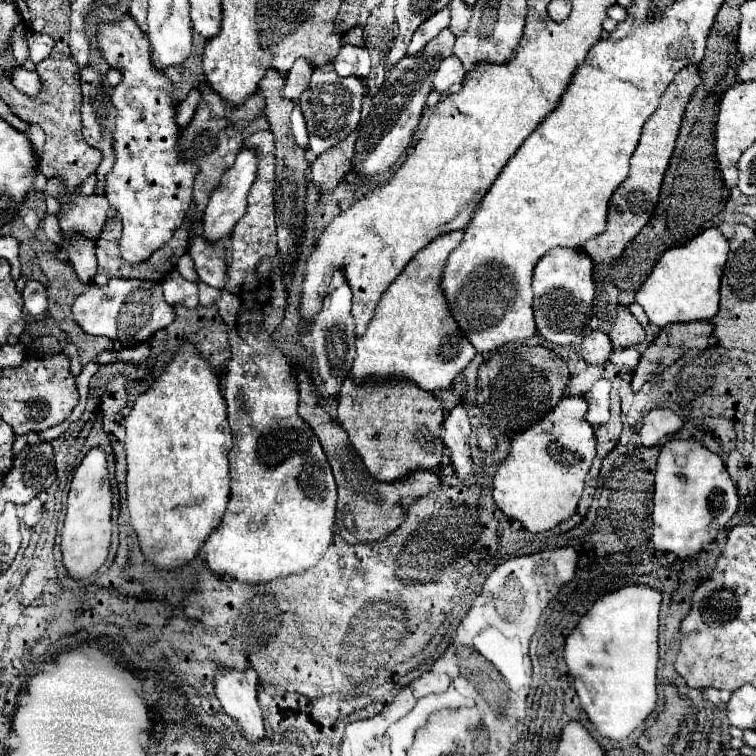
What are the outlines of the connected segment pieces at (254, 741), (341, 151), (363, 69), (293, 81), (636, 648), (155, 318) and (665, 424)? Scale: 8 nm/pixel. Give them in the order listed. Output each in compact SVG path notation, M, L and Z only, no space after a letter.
M252 669L240 673L240 671L224 671L216 677L216 695L222 703L222 709L238 723L242 739L250 745L258 745L266 739L266 731L264 731L264 721L262 721L262 711L256 699L258 693L258 677Z
M348 141L340 142L340 145L334 145L330 151L322 153L310 167L312 185L320 193L330 193L350 169L352 155L354 155L354 145L350 145Z
M344 45L334 59L334 69L340 77L356 75L356 77L368 77L370 73L370 57L368 49L360 49L354 45Z
M298 59L294 67L288 71L286 85L284 85L284 95L288 99L298 99L300 93L308 87L312 75L312 67L306 63L306 59Z
M630 585L598 599L566 639L566 665L594 729L612 741L628 739L656 709L658 615L662 595Z
M112 279L106 287L90 285L88 291L82 293L72 305L72 315L88 335L104 335L118 341L122 347L136 347L174 321L174 307L164 301L160 283Z
M652 409L640 427L640 437L644 447L654 447L664 439L680 433L684 429L684 421L670 409Z

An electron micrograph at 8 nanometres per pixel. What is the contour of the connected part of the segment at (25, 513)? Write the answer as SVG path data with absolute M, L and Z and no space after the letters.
M32 499L22 507L22 521L28 527L34 527L40 521L40 515L42 515L42 503L38 499Z

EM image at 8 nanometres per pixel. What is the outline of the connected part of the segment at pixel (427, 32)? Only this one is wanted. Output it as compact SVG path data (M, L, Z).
M442 9L442 11L434 13L430 19L426 19L426 23L422 23L416 29L416 33L408 45L408 55L418 55L426 47L426 43L430 39L434 39L448 25L450 25L450 9Z

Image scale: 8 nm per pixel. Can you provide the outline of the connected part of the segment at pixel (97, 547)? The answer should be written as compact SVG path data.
M90 449L74 473L72 487L66 501L66 519L62 527L62 565L72 579L94 575L106 561L112 535L112 493L108 481L108 465L102 449Z

